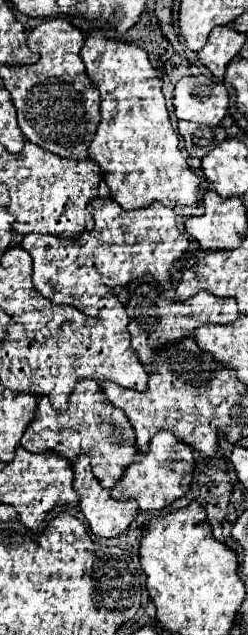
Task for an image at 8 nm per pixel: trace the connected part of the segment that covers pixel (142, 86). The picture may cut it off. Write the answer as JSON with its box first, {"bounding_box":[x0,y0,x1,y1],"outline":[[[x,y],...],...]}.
{"bounding_box":[80,31,200,211],"outline":[[[94,31],[86,39],[86,45],[80,51],[80,57],[86,65],[86,75],[90,77],[94,87],[100,91],[100,115],[102,115],[96,137],[88,149],[90,151],[88,157],[100,165],[102,177],[106,185],[110,187],[112,199],[126,211],[148,207],[154,201],[172,209],[186,207],[186,205],[196,207],[200,177],[192,173],[192,169],[188,167],[178,147],[180,141],[168,119],[168,109],[166,109],[166,101],[162,95],[162,83],[158,79],[156,69],[150,65],[146,51],[132,43],[106,39],[100,31]]]}

